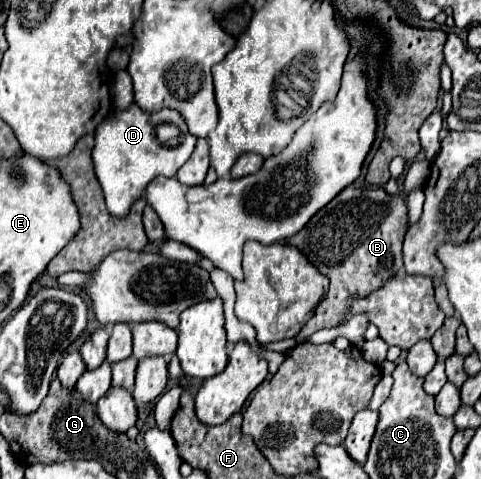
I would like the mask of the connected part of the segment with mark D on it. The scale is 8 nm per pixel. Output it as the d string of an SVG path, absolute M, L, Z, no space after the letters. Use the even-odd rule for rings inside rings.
M131 104L127 110L113 110L97 128L95 128L95 146L93 146L93 166L95 176L103 188L105 204L109 214L123 218L131 204L141 198L147 184L157 176L175 176L175 172L187 162L195 148L197 138L189 134L183 116L177 110L161 108L153 114L143 112L137 104ZM173 124L179 128L179 144L165 148L157 138L157 126Z

